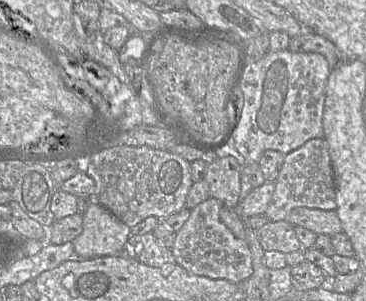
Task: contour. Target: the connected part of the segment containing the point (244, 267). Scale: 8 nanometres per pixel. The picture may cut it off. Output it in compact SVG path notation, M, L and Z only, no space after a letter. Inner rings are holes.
M210 196L194 207L188 220L176 233L171 250L176 263L192 274L243 284L253 273L251 250L245 240L237 238L221 221L222 206L219 200Z

